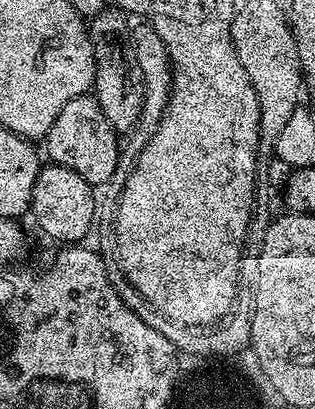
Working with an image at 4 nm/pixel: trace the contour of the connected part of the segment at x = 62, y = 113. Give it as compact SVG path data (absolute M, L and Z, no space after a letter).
M91 93L75 97L75 101L67 101L63 109L59 109L59 117L51 125L49 134L43 140L44 154L50 155L52 162L58 167L66 167L79 177L88 178L94 185L108 184L117 168L118 132L114 131L111 121L103 117L103 109L99 109L99 101Z

